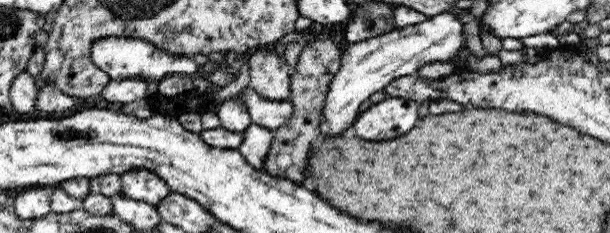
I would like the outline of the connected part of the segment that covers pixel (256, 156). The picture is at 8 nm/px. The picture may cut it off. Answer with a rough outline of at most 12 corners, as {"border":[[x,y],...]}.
{"border":[[250,124],[238,150],[254,168],[264,169],[274,132]]}

